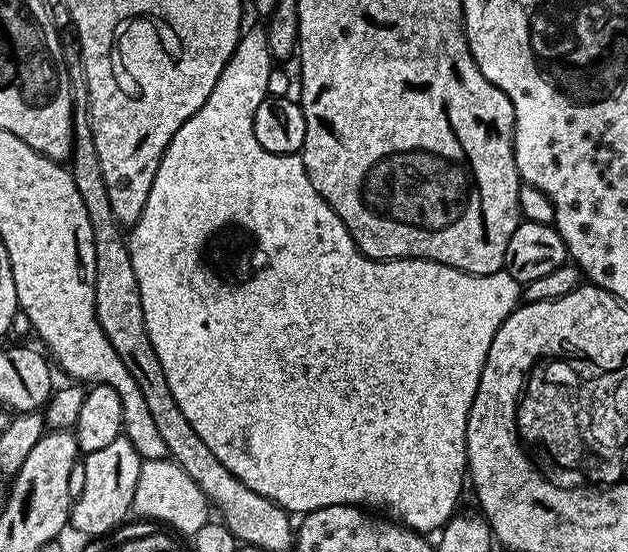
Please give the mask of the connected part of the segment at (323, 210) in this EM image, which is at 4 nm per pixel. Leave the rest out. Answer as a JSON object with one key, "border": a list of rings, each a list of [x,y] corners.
{"border":[[[261,25],[254,26],[251,30],[243,29],[234,54],[230,57],[230,63],[226,65],[224,72],[220,72],[220,80],[216,80],[216,88],[208,96],[208,100],[204,100],[202,107],[188,120],[184,120],[184,124],[180,124],[176,136],[172,136],[164,156],[160,160],[160,168],[156,168],[156,180],[152,180],[152,192],[148,192],[148,200],[144,204],[140,220],[134,223],[128,234],[130,259],[140,288],[140,300],[144,308],[144,320],[148,328],[149,340],[152,341],[152,348],[155,348],[156,356],[163,365],[164,376],[168,376],[168,388],[172,388],[172,396],[176,396],[176,404],[180,404],[180,412],[184,412],[188,424],[192,424],[192,428],[196,428],[196,436],[200,436],[200,440],[204,440],[204,444],[208,444],[208,448],[212,448],[212,456],[216,456],[216,460],[220,460],[220,464],[224,464],[224,468],[228,468],[228,472],[232,472],[232,476],[236,476],[244,484],[248,484],[248,488],[252,488],[252,492],[263,494],[265,498],[282,506],[294,516],[305,516],[311,514],[313,510],[329,506],[366,504],[362,502],[371,502],[374,506],[391,506],[403,518],[399,519],[409,529],[417,530],[423,536],[430,536],[430,533],[433,535],[435,532],[441,531],[459,509],[458,497],[462,494],[462,482],[464,486],[468,478],[466,468],[468,412],[472,408],[472,400],[476,396],[476,388],[480,384],[480,376],[484,372],[484,360],[488,360],[488,348],[492,348],[492,336],[496,336],[500,324],[504,324],[504,320],[508,320],[510,313],[519,306],[522,286],[511,274],[507,274],[505,269],[491,274],[469,274],[439,262],[430,262],[426,258],[387,258],[383,260],[368,257],[354,243],[354,237],[348,232],[344,220],[340,220],[340,216],[336,216],[334,209],[322,199],[320,192],[316,192],[312,180],[308,180],[308,172],[304,168],[301,157],[298,154],[273,154],[260,148],[260,140],[256,140],[254,131],[254,117],[256,108],[260,108],[262,101],[268,97],[266,92],[268,76],[274,69],[276,69],[276,59],[270,50],[265,29]]]}

